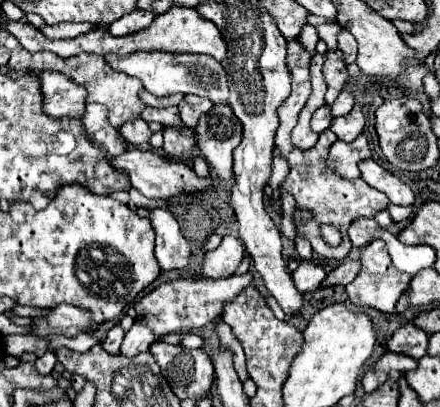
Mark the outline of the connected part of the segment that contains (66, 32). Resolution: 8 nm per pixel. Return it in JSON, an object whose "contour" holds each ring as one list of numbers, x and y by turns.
{"contour":[[59,23,59,25,43,25,39,31,49,39,73,39,93,29,97,27,91,23]]}

